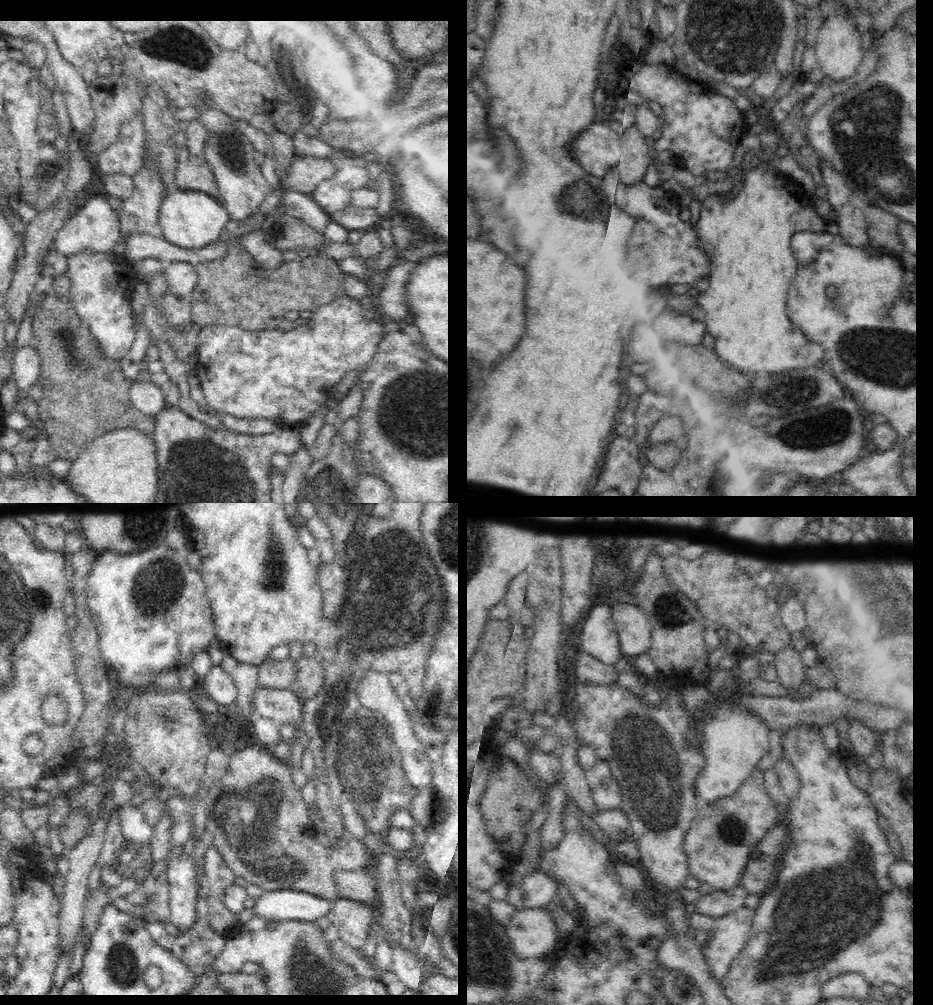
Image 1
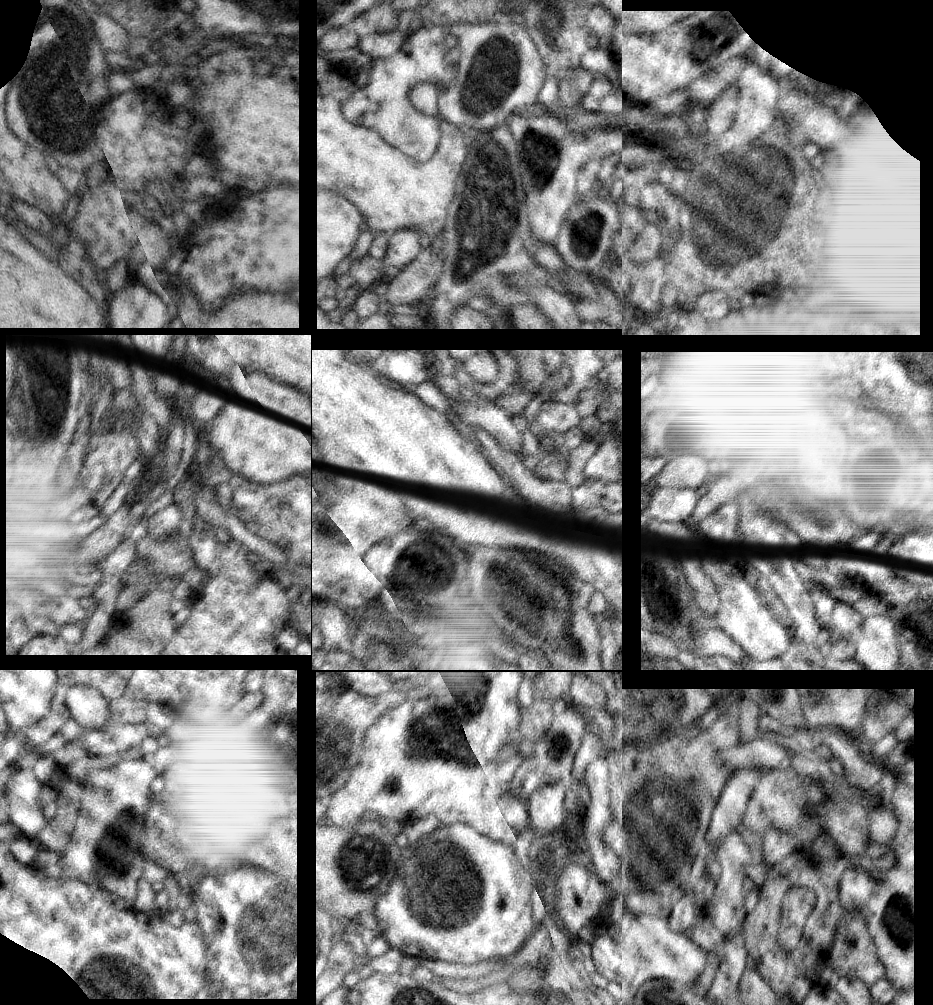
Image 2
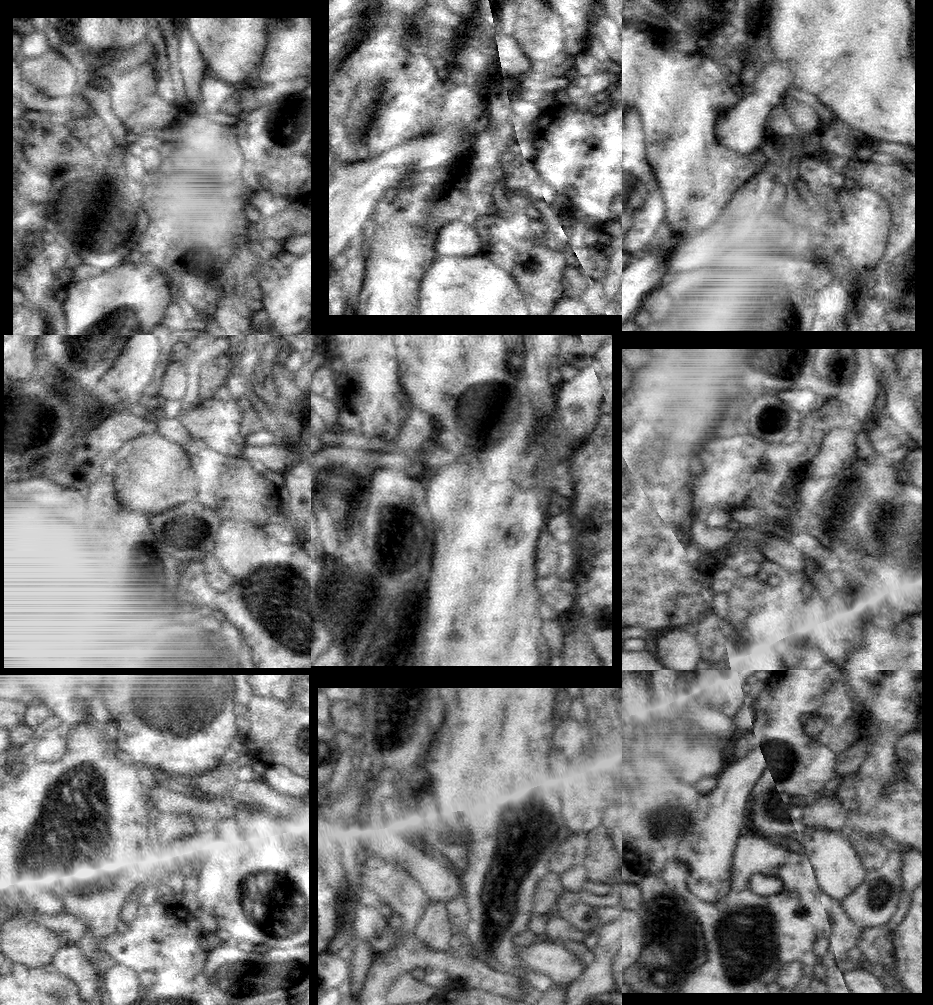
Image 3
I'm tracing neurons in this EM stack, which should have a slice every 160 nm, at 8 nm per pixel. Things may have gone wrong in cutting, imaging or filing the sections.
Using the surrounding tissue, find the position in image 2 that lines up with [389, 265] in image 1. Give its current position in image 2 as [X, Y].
[176, 482]

